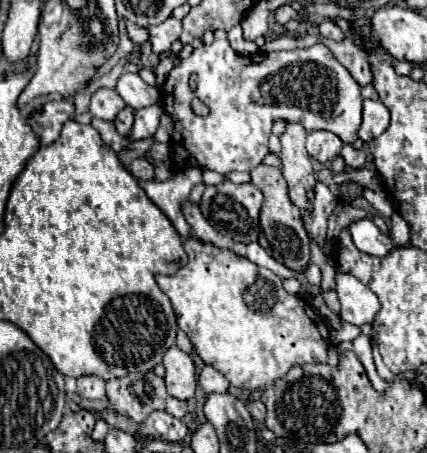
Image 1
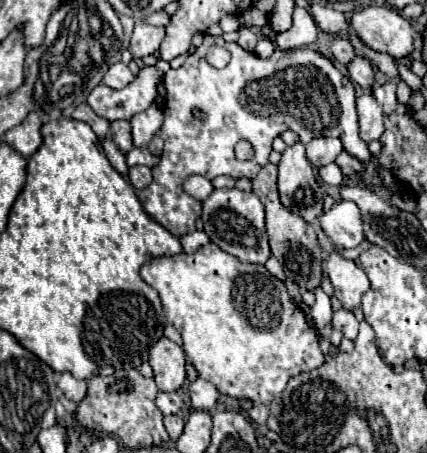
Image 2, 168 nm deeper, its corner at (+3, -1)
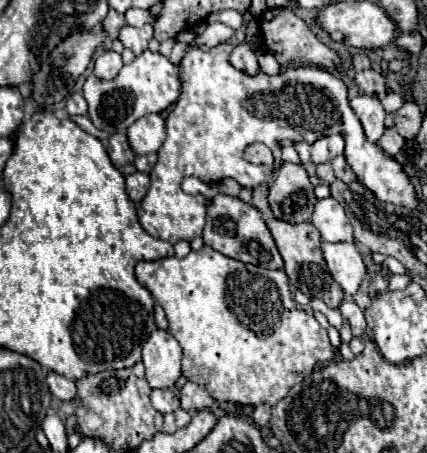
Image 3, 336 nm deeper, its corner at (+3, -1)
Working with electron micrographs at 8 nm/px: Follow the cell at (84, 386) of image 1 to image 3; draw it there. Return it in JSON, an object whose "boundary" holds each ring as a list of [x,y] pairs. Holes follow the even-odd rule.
{"boundary":[[[50,373],[48,375],[48,387],[50,387],[52,395],[56,395],[62,401],[72,401],[76,397],[76,383],[66,379],[64,375]]]}

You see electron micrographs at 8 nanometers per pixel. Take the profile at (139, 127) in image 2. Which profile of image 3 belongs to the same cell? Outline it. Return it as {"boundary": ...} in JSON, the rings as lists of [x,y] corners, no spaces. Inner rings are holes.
{"boundary":[[[146,115],[140,117],[134,125],[128,127],[126,131],[130,147],[134,149],[136,155],[148,155],[154,153],[162,147],[166,131],[164,131],[164,119],[162,115]]]}

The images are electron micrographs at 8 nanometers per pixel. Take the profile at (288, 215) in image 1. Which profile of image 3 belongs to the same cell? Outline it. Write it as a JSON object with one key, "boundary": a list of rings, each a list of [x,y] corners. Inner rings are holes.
{"boundary":[[[260,183],[252,189],[250,205],[260,209],[262,217],[264,217],[264,221],[266,221],[266,225],[268,225],[268,229],[276,241],[276,247],[284,259],[284,271],[288,275],[290,285],[294,285],[302,293],[308,293],[310,297],[322,299],[328,307],[336,309],[340,305],[340,301],[344,299],[344,293],[342,293],[340,285],[336,285],[336,281],[332,281],[332,275],[328,273],[328,269],[324,265],[324,257],[322,257],[322,249],[320,249],[320,243],[322,243],[320,231],[312,223],[292,225],[292,223],[284,223],[284,221],[276,219],[272,215],[270,205],[268,205],[268,183]]]}

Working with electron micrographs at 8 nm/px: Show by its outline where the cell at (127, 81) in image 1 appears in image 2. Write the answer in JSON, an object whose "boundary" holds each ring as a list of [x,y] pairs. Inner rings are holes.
{"boundary":[[[122,61],[112,63],[112,65],[108,67],[106,75],[104,75],[104,85],[112,87],[112,89],[122,89],[122,87],[126,87],[126,85],[132,83],[132,81],[134,81],[134,75],[130,73],[128,65],[124,65]]]}

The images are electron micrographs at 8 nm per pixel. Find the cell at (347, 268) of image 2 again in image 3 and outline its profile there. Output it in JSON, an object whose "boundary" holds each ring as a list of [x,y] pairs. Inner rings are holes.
{"boundary":[[[322,243],[324,259],[332,279],[342,287],[346,295],[356,295],[362,279],[366,277],[366,265],[354,243]]]}

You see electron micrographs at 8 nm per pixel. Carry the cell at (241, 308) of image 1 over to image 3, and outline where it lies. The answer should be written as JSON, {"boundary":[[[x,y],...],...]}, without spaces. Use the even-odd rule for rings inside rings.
{"boundary":[[[204,245],[200,251],[190,251],[184,259],[166,257],[140,261],[136,265],[136,279],[154,295],[168,317],[170,333],[176,337],[184,353],[182,373],[188,381],[202,385],[214,399],[254,407],[262,403],[276,405],[288,395],[292,385],[310,375],[318,363],[334,357],[326,329],[322,329],[312,315],[296,307],[288,289],[288,277],[282,269],[272,271],[244,265]]]}

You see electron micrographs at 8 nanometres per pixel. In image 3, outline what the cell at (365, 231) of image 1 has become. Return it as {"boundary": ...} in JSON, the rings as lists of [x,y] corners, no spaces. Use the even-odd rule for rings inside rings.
{"boundary":[[[332,197],[320,199],[316,203],[314,215],[312,215],[312,225],[316,225],[316,229],[320,231],[324,241],[354,243],[354,229],[346,217],[346,211]]]}

